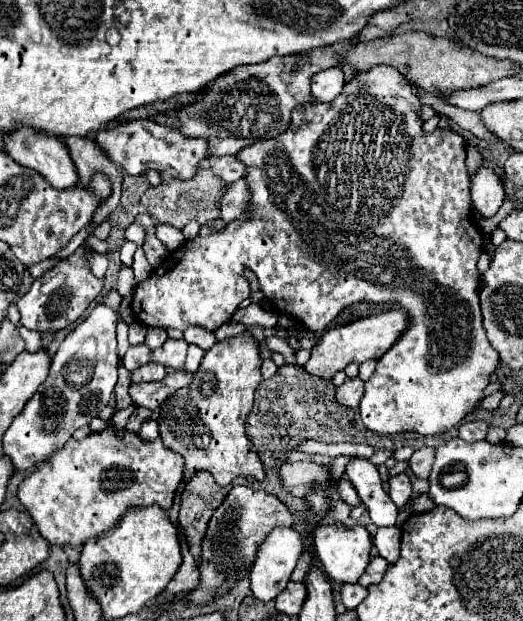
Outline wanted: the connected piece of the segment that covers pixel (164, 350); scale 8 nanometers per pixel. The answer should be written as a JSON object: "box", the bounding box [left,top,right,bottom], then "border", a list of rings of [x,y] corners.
{"box":[151,340,187,370],"border":[[[167,340],[161,348],[151,352],[151,360],[157,364],[163,364],[169,370],[179,370],[185,364],[185,356],[187,356],[187,342],[181,340]]]}

